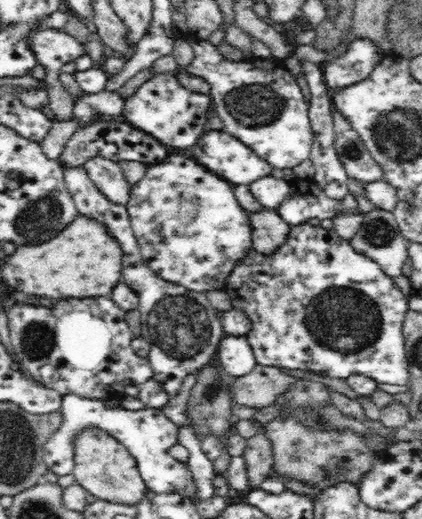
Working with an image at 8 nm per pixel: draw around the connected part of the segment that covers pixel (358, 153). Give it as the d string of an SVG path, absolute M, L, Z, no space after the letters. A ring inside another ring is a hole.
M335 108L332 119L335 127L335 148L348 177L363 183L382 181L380 166L366 151L350 121L344 119Z

